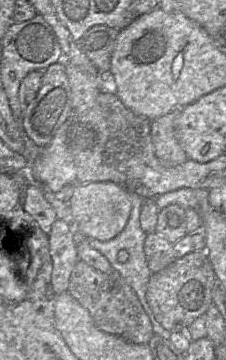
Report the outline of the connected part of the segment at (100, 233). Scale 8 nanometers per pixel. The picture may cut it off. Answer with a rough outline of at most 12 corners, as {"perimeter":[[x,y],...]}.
{"perimeter":[[114,182],[74,184],[79,232],[109,241],[124,229],[131,194]]}

